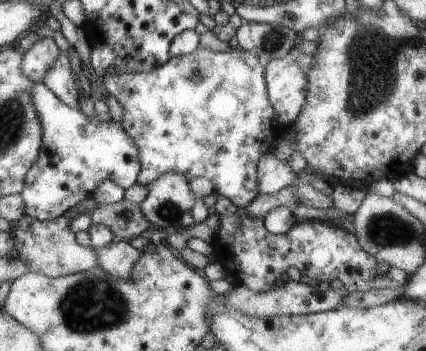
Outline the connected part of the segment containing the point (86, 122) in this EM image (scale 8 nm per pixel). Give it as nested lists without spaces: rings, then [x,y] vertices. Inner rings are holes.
[[[42,83],[31,85],[31,101],[43,127],[43,141],[41,153],[27,172],[26,184],[20,193],[25,214],[39,221],[54,220],[75,207],[81,199],[92,197],[97,186],[107,179],[125,190],[137,183],[141,171],[139,151],[133,137],[120,123],[89,119],[81,108],[65,105]]]

